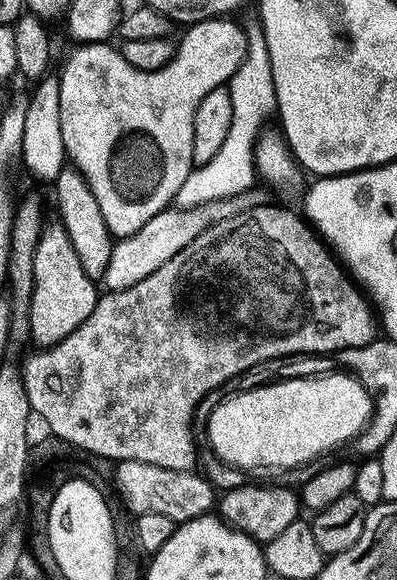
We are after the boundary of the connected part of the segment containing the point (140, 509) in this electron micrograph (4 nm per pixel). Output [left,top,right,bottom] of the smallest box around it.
[114,461,216,523]

